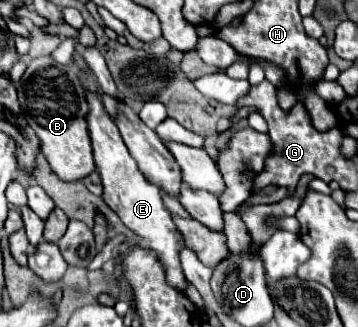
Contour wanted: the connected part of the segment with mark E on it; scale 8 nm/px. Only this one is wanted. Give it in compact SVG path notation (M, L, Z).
M86 91L86 101L88 101L86 123L88 123L88 133L92 139L96 169L100 173L102 185L104 185L104 195L102 195L104 201L112 207L112 211L118 213L118 217L122 219L122 223L126 227L130 227L136 235L140 235L142 239L148 241L146 243L148 249L156 251L158 259L166 265L166 275L168 275L166 279L170 281L170 285L176 285L176 289L184 291L186 279L180 269L180 255L178 255L180 237L178 237L176 227L172 223L170 211L166 211L160 189L156 185L150 185L146 181L146 177L142 177L142 173L138 173L138 165L134 165L134 159L130 157L130 153L120 137L120 131L114 125L114 119L104 109L102 93Z

